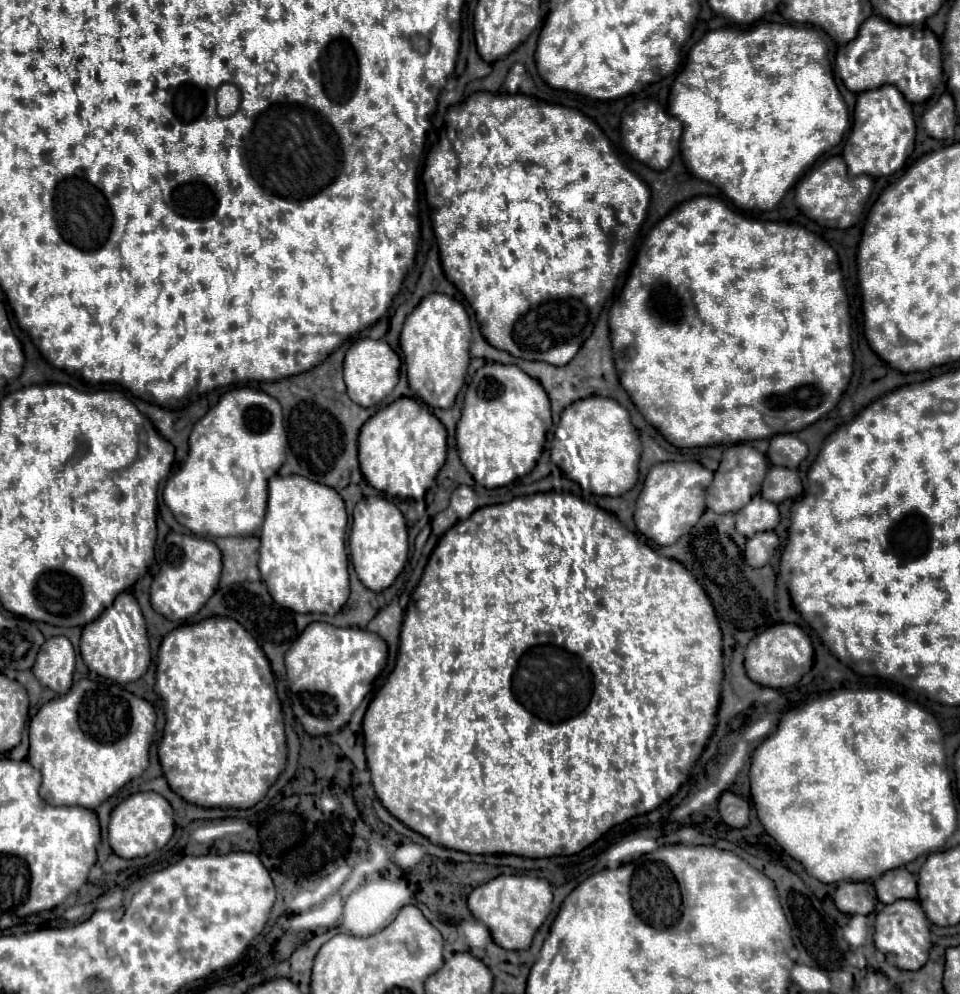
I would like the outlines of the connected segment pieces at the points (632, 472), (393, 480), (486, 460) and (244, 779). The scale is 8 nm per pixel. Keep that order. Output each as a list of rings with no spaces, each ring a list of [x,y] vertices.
[[[589,396],[573,402],[561,414],[561,420],[555,428],[555,438],[550,449],[551,461],[557,465],[565,476],[577,482],[585,492],[599,496],[621,496],[631,490],[639,476],[639,434],[629,420],[629,412],[611,398]]]
[[[399,398],[373,414],[359,432],[359,464],[365,480],[391,496],[423,498],[447,456],[447,430],[425,402]]]
[[[487,362],[467,386],[457,422],[457,452],[479,486],[501,488],[533,470],[547,426],[551,426],[551,406],[545,388],[513,364]]]
[[[209,616],[197,624],[187,624],[179,626],[173,632],[169,632],[157,652],[157,682],[155,682],[155,692],[161,696],[164,702],[166,724],[163,736],[159,742],[159,762],[163,766],[163,774],[175,794],[179,794],[183,800],[205,806],[205,808],[249,808],[257,804],[263,796],[265,790],[277,780],[281,770],[285,768],[287,760],[287,746],[284,730],[283,714],[281,714],[281,704],[277,698],[275,690],[275,678],[269,666],[269,660],[265,658],[263,650],[255,642],[255,638],[233,618],[221,618],[221,616]]]

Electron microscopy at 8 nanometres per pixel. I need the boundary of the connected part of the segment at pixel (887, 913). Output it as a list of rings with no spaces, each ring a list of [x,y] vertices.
[[[897,900],[893,904],[887,904],[875,920],[875,934],[873,934],[877,950],[881,950],[887,960],[901,968],[901,970],[919,970],[927,958],[931,948],[931,932],[929,932],[929,920],[917,900]]]

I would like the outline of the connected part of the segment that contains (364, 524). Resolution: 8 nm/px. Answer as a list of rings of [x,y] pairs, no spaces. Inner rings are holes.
[[[369,496],[357,502],[353,510],[353,526],[349,536],[349,552],[359,580],[373,592],[381,592],[393,584],[393,580],[403,570],[409,544],[407,544],[407,524],[401,510],[381,496]]]

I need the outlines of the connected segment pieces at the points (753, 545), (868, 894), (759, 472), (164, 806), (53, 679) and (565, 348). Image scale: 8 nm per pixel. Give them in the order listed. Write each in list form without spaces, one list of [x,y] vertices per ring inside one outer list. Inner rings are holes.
[[[761,532],[761,534],[755,534],[753,538],[747,540],[747,548],[745,548],[745,560],[751,568],[763,568],[773,550],[777,548],[779,544],[779,538],[775,532]]]
[[[841,882],[833,894],[837,908],[845,914],[869,914],[877,904],[873,882]]]
[[[735,444],[723,452],[723,458],[719,462],[719,468],[715,472],[713,482],[707,488],[707,508],[717,514],[737,512],[741,506],[749,504],[753,494],[761,490],[761,482],[767,472],[767,456],[755,450],[749,444]]]
[[[137,792],[125,798],[111,812],[109,822],[109,846],[121,858],[139,858],[147,856],[157,848],[163,848],[173,836],[173,808],[157,792]]]
[[[53,636],[39,650],[39,682],[57,694],[67,694],[73,684],[75,650],[69,638]]]
[[[475,92],[467,98],[467,102],[450,107],[445,118],[445,128],[454,131],[442,130],[438,142],[428,151],[423,171],[425,194],[431,210],[433,210],[433,226],[435,238],[439,244],[439,256],[445,276],[463,292],[465,300],[475,310],[477,322],[485,340],[505,350],[517,358],[525,360],[543,360],[555,366],[565,366],[579,350],[579,346],[587,340],[593,330],[597,316],[603,310],[607,294],[613,290],[617,276],[627,268],[629,260],[629,246],[627,242],[634,240],[649,207],[649,188],[631,171],[615,153],[603,130],[597,122],[583,112],[567,106],[539,102],[537,98],[525,94],[491,94],[491,92]]]

